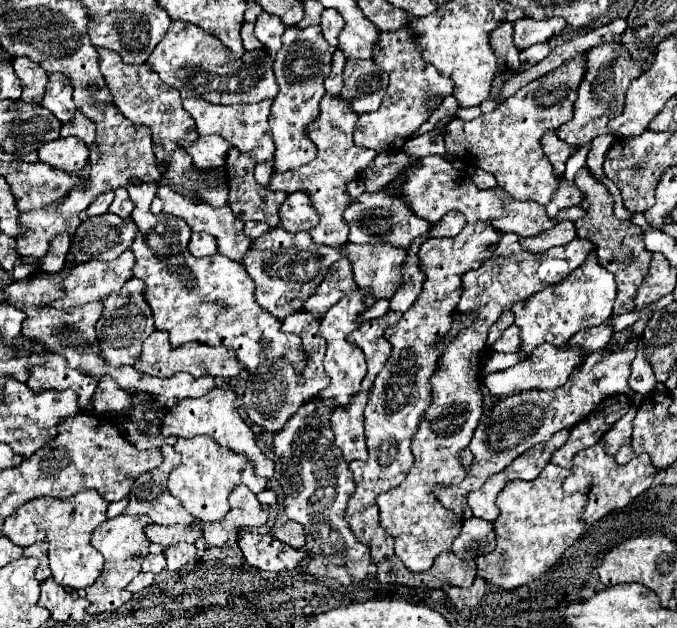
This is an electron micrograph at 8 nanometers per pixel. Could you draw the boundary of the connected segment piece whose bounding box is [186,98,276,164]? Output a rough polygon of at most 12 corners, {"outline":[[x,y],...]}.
{"outline":[[188,98],[200,136],[218,134],[256,164],[274,158],[272,100]]}

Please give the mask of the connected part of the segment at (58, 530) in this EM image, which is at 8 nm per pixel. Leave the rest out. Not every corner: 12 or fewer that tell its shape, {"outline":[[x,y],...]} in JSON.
{"outline":[[94,490],[38,498],[4,522],[18,546],[46,540],[52,578],[86,588],[110,502]]}

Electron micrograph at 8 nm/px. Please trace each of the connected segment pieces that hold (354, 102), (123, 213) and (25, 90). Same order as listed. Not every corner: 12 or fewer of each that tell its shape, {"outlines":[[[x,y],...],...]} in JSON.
{"outlines":[[[348,60],[340,96],[354,112],[378,110],[388,74],[374,60]],[[126,188],[114,190],[110,212],[120,218],[132,214],[132,202]],[[14,58],[22,100],[40,102],[48,82],[40,64]]]}

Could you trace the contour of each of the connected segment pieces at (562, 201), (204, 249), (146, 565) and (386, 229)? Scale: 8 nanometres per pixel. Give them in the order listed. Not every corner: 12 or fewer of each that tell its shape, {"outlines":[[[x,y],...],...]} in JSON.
{"outlines":[[[562,180],[546,206],[548,216],[580,204],[582,192]],[[194,232],[190,250],[194,256],[218,252],[214,236]],[[148,554],[142,562],[144,572],[162,572],[164,554]],[[362,194],[344,212],[354,244],[408,250],[430,232],[402,196]]]}

